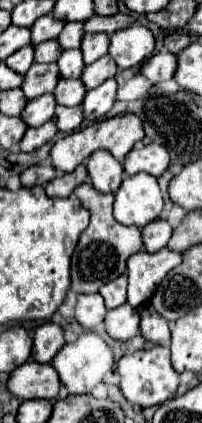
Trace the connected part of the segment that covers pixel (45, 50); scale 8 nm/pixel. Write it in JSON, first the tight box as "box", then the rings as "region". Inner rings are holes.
{"box":[34,40,62,64],"region":[[[48,40],[34,46],[34,62],[40,62],[40,64],[56,62],[60,54],[62,54],[62,48],[58,46],[58,40]]]}

